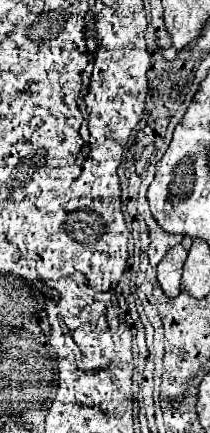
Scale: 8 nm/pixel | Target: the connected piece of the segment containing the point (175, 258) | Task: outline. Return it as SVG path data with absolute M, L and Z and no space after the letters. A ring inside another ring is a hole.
M178 244L166 252L166 256L162 258L162 262L156 268L158 282L160 282L162 290L166 292L166 296L170 296L170 298L180 294L180 276L182 276L182 266L184 266L186 256L188 256L188 250L182 244Z

